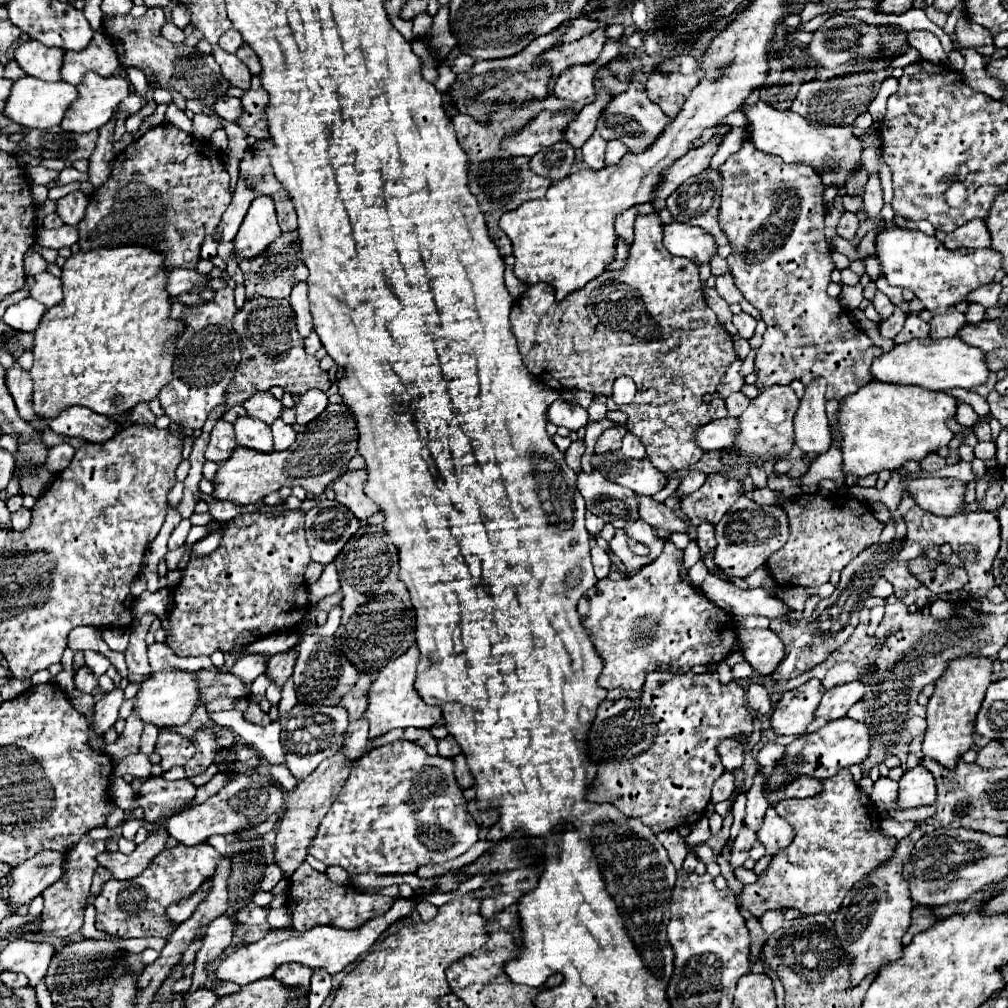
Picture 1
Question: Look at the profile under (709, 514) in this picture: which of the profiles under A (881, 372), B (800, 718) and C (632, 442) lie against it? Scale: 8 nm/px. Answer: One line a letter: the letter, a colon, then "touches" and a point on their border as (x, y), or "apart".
A: apart
B: apart
C: apart

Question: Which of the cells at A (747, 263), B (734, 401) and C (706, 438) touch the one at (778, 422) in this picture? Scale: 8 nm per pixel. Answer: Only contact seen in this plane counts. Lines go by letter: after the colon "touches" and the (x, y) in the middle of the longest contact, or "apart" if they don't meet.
A: touches (774, 385)
B: touches (744, 409)
C: touches (734, 436)

